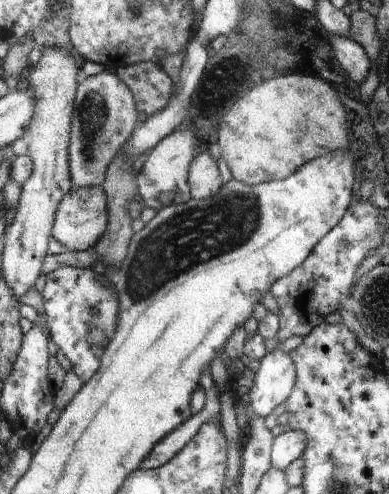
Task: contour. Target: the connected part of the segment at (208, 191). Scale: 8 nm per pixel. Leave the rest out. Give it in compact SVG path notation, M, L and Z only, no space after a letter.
M208 149L192 160L188 180L194 199L204 200L213 197L220 190L223 185L220 170Z

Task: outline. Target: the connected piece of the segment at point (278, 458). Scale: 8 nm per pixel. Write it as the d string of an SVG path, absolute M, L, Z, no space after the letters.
M290 429L274 437L271 468L285 469L306 450L306 434L302 430Z

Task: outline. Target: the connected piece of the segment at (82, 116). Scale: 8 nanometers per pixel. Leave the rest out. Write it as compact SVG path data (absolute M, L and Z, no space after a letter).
M105 70L81 79L71 132L71 173L76 188L102 186L107 168L132 136L138 122L136 107L131 89L114 72Z

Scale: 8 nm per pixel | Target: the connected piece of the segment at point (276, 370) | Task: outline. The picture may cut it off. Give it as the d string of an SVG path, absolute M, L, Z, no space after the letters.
M274 350L260 360L245 402L256 416L265 418L285 402L296 384L296 366L288 352Z

